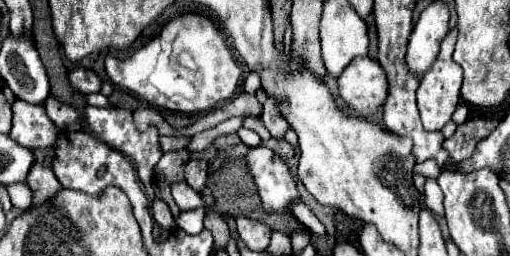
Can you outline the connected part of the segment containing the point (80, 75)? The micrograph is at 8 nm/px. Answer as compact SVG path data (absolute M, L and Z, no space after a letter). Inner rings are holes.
M74 68L70 72L70 82L74 88L78 88L80 92L84 94L90 94L90 92L100 92L102 88L102 80L92 72L92 70L84 70L84 68Z

